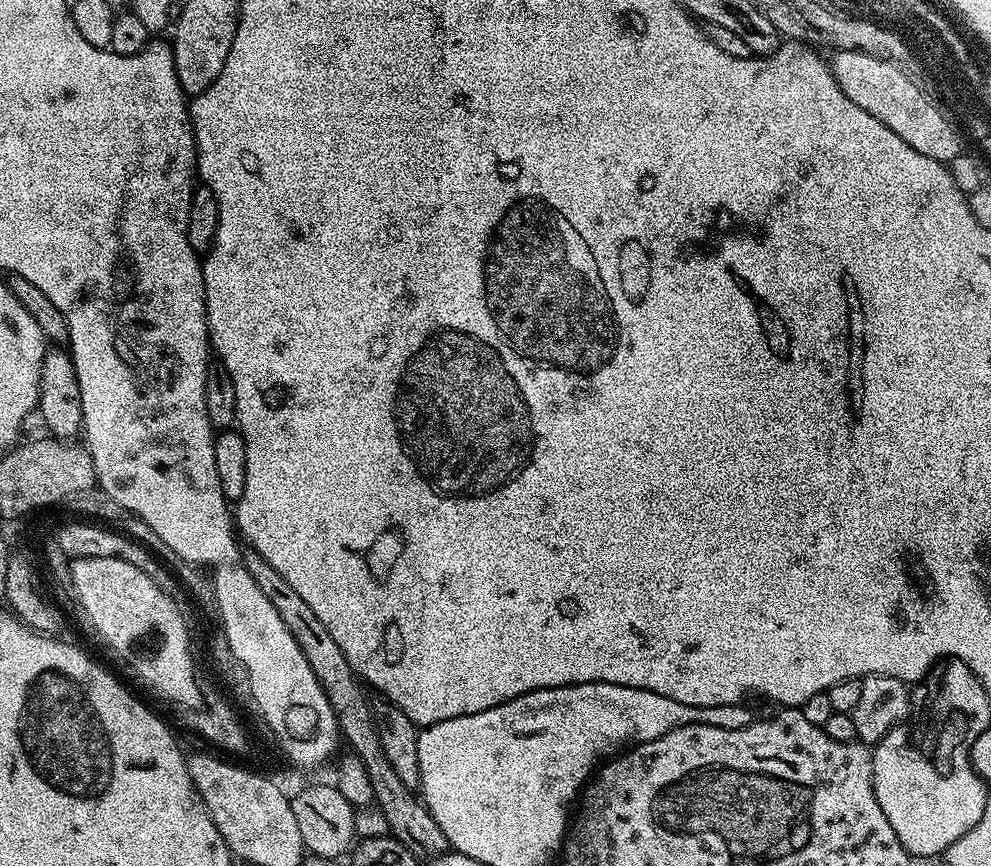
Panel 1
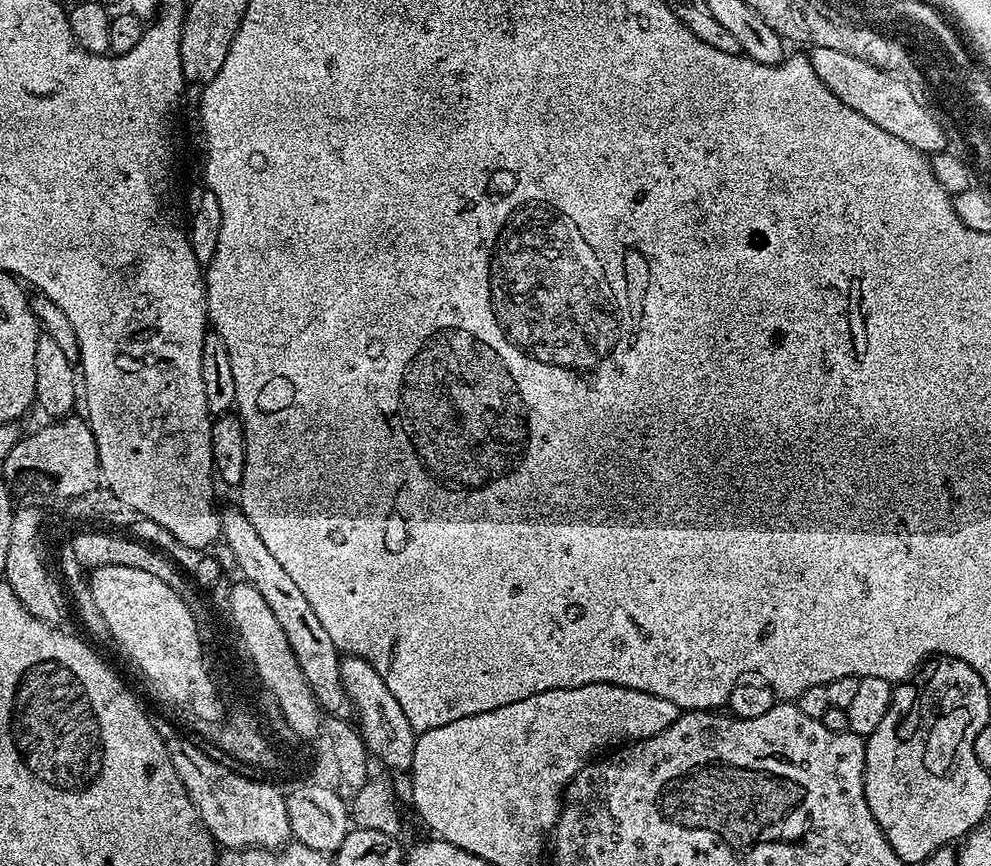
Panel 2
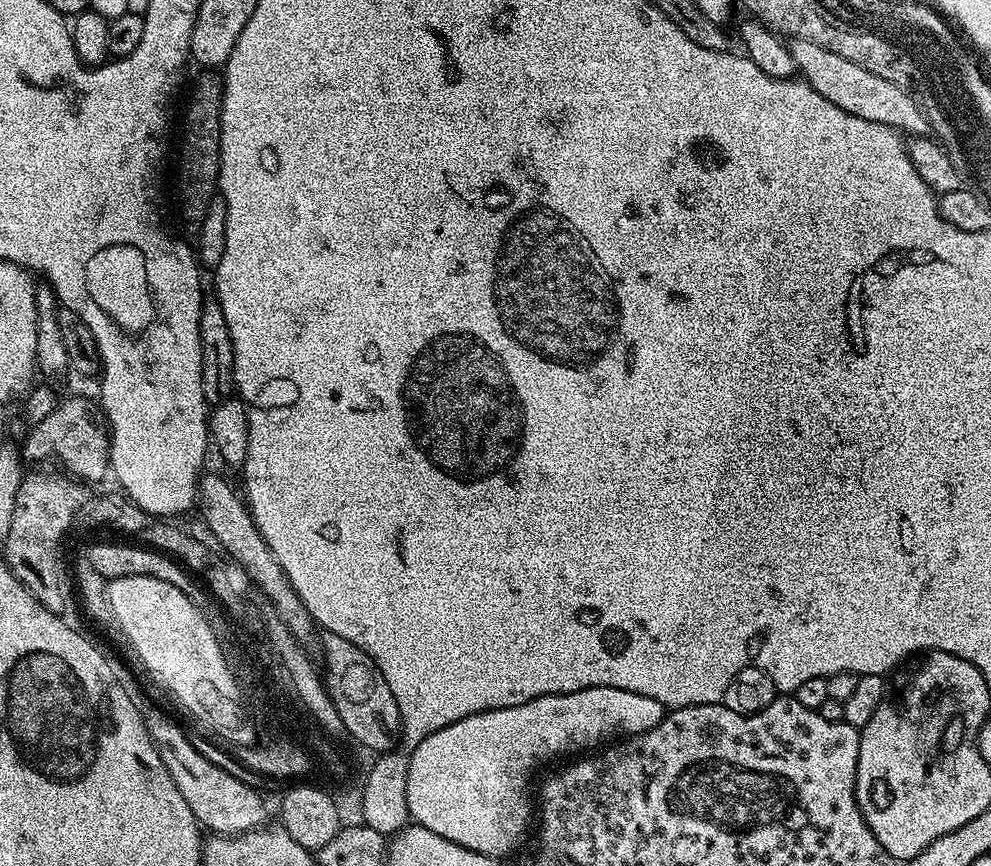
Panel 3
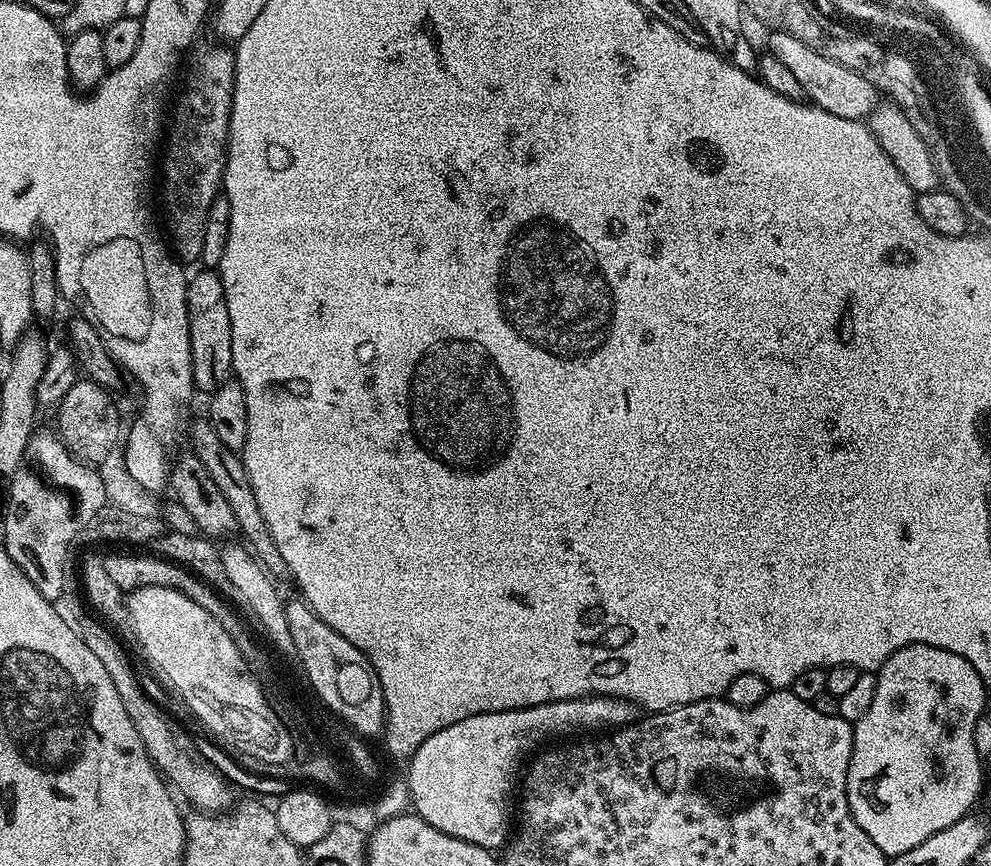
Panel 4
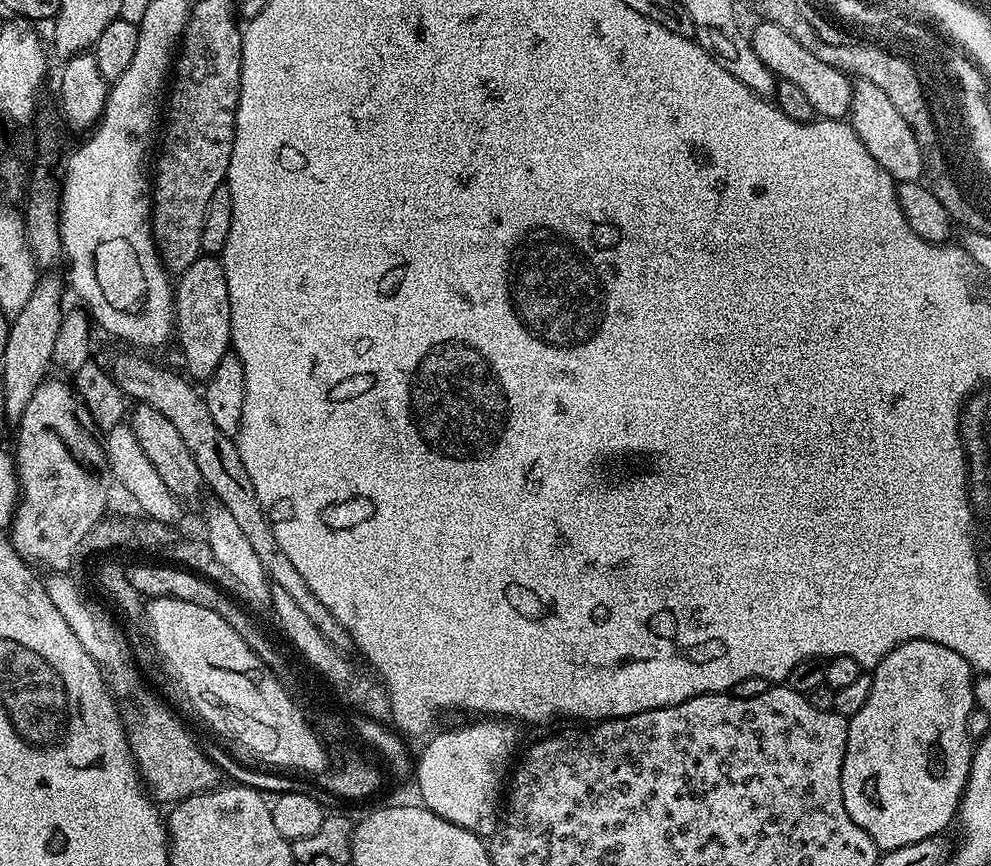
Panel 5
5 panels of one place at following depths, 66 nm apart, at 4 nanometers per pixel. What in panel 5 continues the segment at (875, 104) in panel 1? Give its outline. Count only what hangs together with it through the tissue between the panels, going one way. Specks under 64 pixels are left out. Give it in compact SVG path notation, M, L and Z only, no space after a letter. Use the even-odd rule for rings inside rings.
M760 20L757 28L750 32L752 49L758 58L777 78L786 82L794 82L806 94L810 106L814 106L816 116L826 120L844 120L852 111L853 81L834 66L826 66L799 44L795 38L790 38L782 26L774 26L774 22Z

